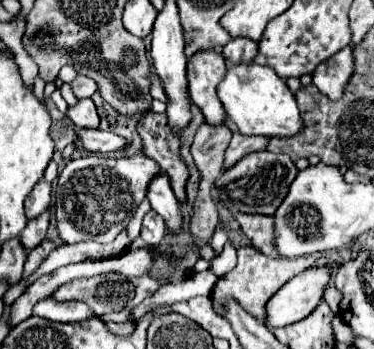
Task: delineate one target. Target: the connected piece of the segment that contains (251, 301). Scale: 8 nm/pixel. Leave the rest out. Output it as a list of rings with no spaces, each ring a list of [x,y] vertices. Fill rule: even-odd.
[[[239,247],[237,253],[239,253],[239,259],[237,259],[235,269],[229,271],[227,275],[219,277],[219,281],[213,287],[213,293],[211,293],[213,309],[217,311],[217,315],[223,317],[225,315],[223,301],[235,299],[243,307],[243,311],[251,313],[261,323],[265,323],[265,317],[267,317],[265,305],[273,297],[273,293],[277,293],[289,279],[293,279],[297,273],[301,273],[303,269],[307,269],[307,267],[311,267],[315,263],[313,255],[295,257],[295,259],[273,259],[273,257],[267,257],[261,251],[255,251],[251,247]]]

